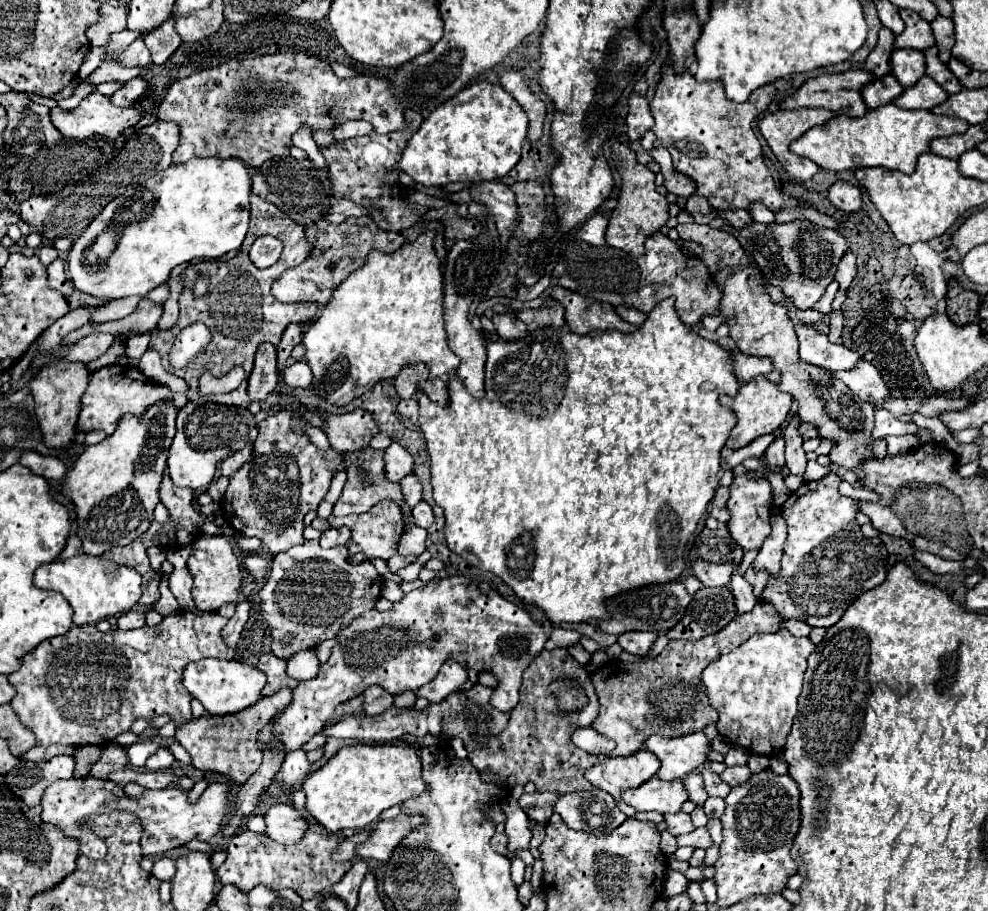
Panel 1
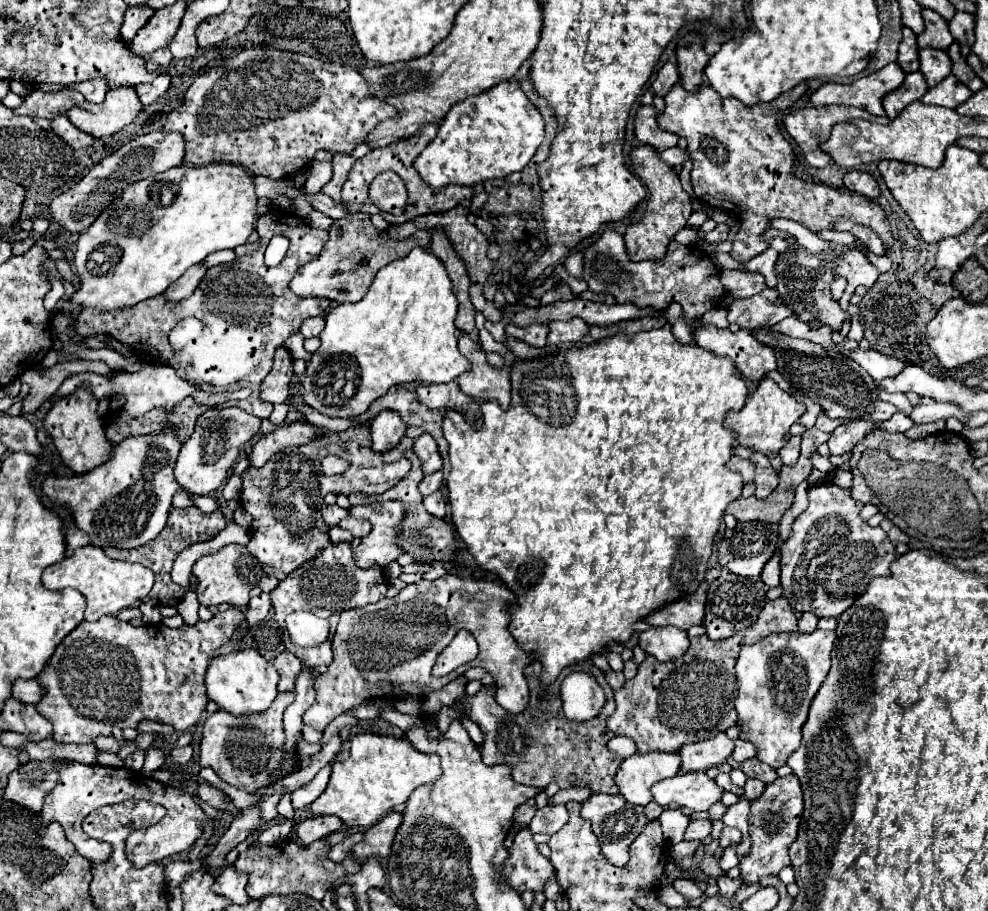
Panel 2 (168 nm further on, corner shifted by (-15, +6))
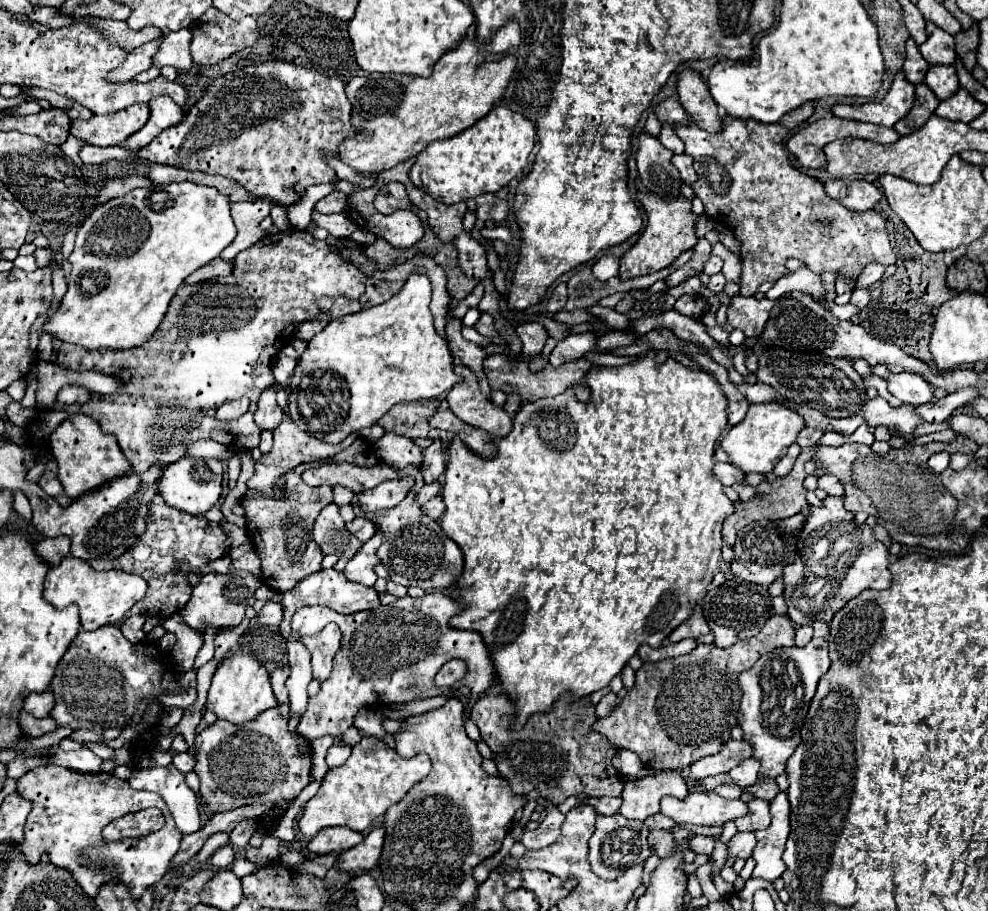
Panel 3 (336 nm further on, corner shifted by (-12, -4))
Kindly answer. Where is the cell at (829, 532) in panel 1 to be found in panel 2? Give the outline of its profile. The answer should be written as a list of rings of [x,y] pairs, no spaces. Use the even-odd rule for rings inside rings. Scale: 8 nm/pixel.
[[[818,484],[808,488],[808,508],[796,518],[788,540],[780,548],[782,566],[782,592],[796,612],[812,612],[818,618],[834,616],[838,618],[852,602],[866,590],[868,582],[876,576],[890,576],[890,564],[896,558],[894,544],[888,540],[882,528],[870,528],[866,520],[860,518],[862,502],[850,496],[836,484]]]

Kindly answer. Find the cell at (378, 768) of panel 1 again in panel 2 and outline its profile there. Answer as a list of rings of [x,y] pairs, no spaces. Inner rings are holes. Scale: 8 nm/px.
[[[372,732],[354,734],[350,740],[350,756],[334,762],[332,776],[326,790],[310,804],[314,816],[334,814],[348,828],[370,828],[382,816],[392,812],[396,804],[408,800],[408,796],[422,784],[438,780],[442,774],[440,758],[436,754],[422,754],[404,738],[380,736]]]

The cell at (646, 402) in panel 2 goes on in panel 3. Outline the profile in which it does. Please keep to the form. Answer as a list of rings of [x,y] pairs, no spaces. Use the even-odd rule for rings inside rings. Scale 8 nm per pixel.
[[[649,350],[645,356],[633,360],[631,364],[623,364],[623,366],[595,366],[591,368],[587,374],[585,374],[585,384],[587,388],[591,390],[591,400],[589,402],[581,402],[577,400],[575,396],[575,388],[569,386],[565,390],[565,394],[559,394],[559,396],[553,396],[553,398],[539,398],[539,400],[533,400],[533,402],[525,402],[521,404],[521,408],[517,410],[515,418],[513,418],[513,428],[507,436],[503,438],[495,438],[495,444],[497,444],[497,456],[485,460],[481,458],[479,454],[473,454],[463,442],[451,442],[449,444],[449,464],[447,464],[447,470],[445,470],[445,486],[443,486],[443,502],[447,506],[445,514],[441,516],[441,528],[443,532],[459,544],[461,552],[463,552],[463,558],[465,558],[465,566],[463,566],[463,574],[461,578],[457,580],[457,586],[461,590],[461,606],[465,606],[465,610],[459,614],[459,616],[453,616],[451,618],[451,626],[455,628],[461,628],[461,630],[473,630],[473,632],[479,632],[493,656],[493,664],[497,668],[497,678],[499,678],[499,684],[501,684],[501,690],[507,692],[511,698],[517,700],[517,722],[515,722],[515,728],[521,728],[527,718],[535,712],[547,712],[551,708],[551,704],[559,698],[559,694],[563,690],[571,690],[575,694],[575,698],[581,698],[581,696],[587,696],[587,694],[593,694],[595,690],[601,690],[605,686],[609,686],[609,682],[623,670],[623,666],[629,662],[629,658],[637,652],[639,644],[649,644],[653,648],[661,646],[669,632],[675,630],[681,622],[685,622],[689,616],[691,616],[691,610],[693,606],[705,596],[707,592],[707,586],[709,582],[713,580],[713,572],[715,568],[719,566],[719,560],[721,560],[721,526],[723,526],[723,520],[733,514],[733,502],[723,494],[723,484],[719,482],[719,478],[715,478],[713,474],[713,466],[715,466],[715,460],[713,460],[713,454],[715,454],[715,444],[721,436],[721,432],[729,426],[727,422],[727,396],[723,394],[719,382],[705,370],[693,370],[693,368],[687,368],[683,366],[681,362],[677,362],[675,358],[667,358],[665,362],[657,362],[655,358],[657,350]]]

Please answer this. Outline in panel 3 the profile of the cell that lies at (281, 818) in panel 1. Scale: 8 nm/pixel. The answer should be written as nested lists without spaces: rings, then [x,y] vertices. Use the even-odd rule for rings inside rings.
[[[323,828],[319,830],[307,844],[307,850],[313,854],[341,854],[349,848],[353,848],[355,844],[359,844],[363,840],[361,832],[353,832],[347,828]]]

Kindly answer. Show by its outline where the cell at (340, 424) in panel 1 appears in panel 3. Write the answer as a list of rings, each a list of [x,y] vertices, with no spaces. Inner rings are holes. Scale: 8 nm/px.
[[[385,432],[375,442],[375,452],[381,462],[393,468],[403,468],[409,464],[421,466],[421,460],[423,460],[421,448],[413,440],[401,438],[399,434],[393,434],[393,432]]]

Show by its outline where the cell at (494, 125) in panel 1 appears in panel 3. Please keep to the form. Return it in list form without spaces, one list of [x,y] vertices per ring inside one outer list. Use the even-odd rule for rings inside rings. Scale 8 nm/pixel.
[[[499,104],[457,136],[431,142],[417,156],[409,178],[417,188],[425,186],[435,200],[443,204],[457,204],[461,200],[475,198],[483,192],[497,192],[507,186],[527,166],[533,146],[533,122],[529,122],[523,114]]]

